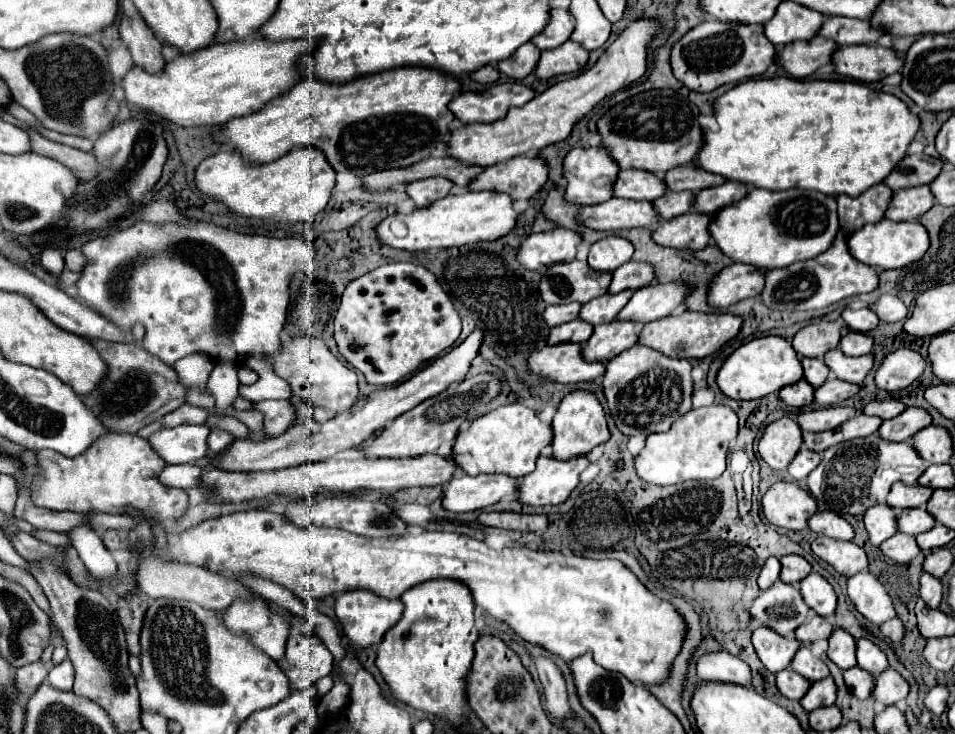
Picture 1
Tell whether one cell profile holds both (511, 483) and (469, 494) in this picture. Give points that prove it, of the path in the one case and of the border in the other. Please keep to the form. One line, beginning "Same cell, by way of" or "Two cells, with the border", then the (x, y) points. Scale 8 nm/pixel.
Same cell, by way of (482, 493)

